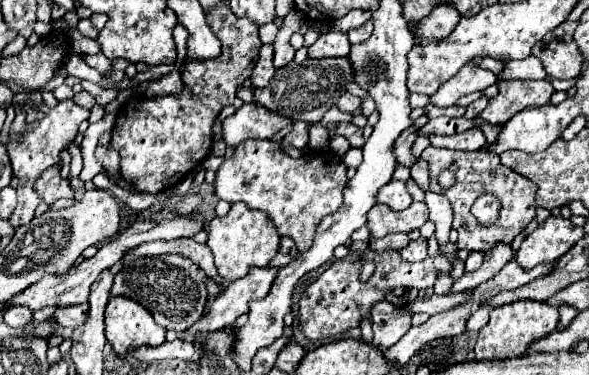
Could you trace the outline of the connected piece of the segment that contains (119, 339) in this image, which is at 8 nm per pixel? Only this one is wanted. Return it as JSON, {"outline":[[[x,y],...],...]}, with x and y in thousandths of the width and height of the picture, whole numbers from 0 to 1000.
{"outline":[[[194,789],[180,816],[180,907],[200,949],[214,933],[251,917],[268,923],[278,912],[282,880],[272,875],[258,837],[224,795]]]}

